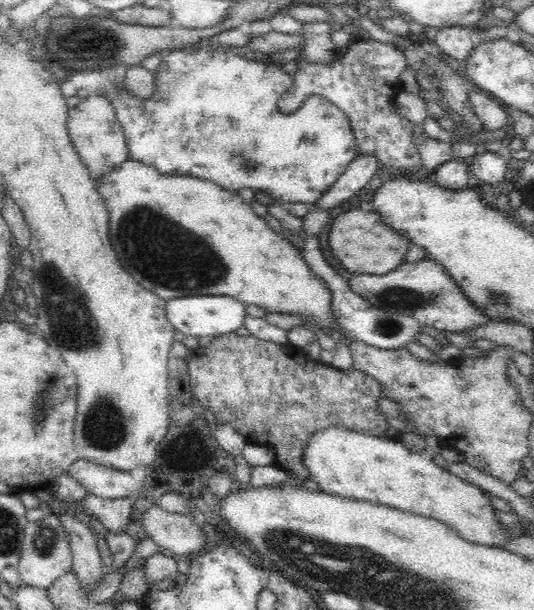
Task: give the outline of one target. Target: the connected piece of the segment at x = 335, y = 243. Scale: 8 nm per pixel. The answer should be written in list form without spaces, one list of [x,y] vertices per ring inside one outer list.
[[[351,209],[336,215],[329,229],[328,246],[345,269],[353,273],[385,275],[404,262],[403,257],[411,245],[405,234],[383,225],[377,212]]]

